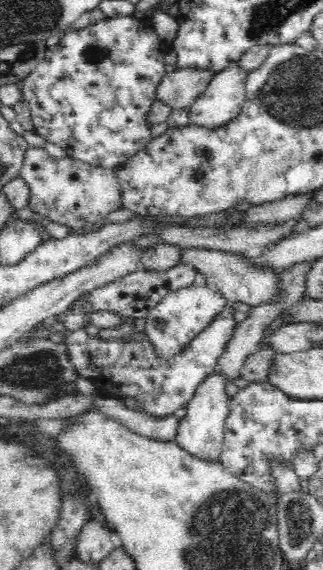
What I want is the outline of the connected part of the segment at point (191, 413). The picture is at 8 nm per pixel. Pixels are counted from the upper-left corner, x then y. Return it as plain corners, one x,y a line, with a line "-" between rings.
219,373
206,377
198,385
194,397
186,402
186,414
179,422
175,442
187,454
202,461
218,462
221,456
225,419
229,408
229,398
226,396
227,380

